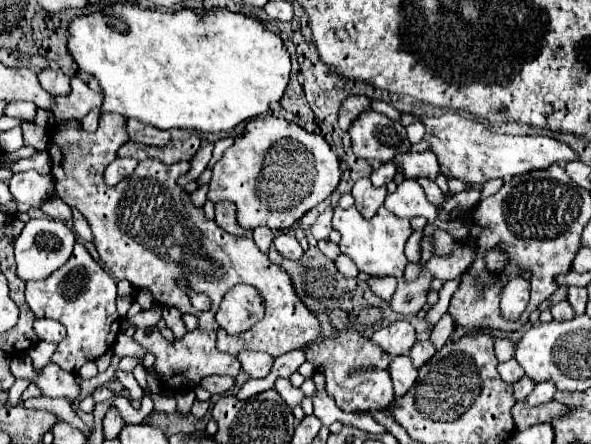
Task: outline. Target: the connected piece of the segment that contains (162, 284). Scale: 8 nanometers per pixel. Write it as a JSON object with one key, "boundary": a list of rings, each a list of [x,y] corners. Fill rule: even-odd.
{"boundary":[[[104,112],[96,132],[86,132],[84,128],[48,128],[48,154],[52,158],[56,190],[68,204],[86,216],[100,260],[114,278],[124,278],[136,288],[150,290],[160,304],[175,307],[183,314],[196,315],[202,330],[216,330],[216,346],[220,352],[238,354],[248,348],[278,358],[284,352],[304,348],[318,340],[318,318],[298,300],[290,276],[286,276],[278,264],[272,264],[252,238],[228,234],[214,220],[208,220],[202,208],[192,204],[190,196],[178,184],[178,178],[190,170],[190,162],[170,166],[146,162],[146,168],[142,168],[144,172],[134,172],[116,186],[104,184],[104,168],[116,158],[116,152],[124,142],[124,128],[126,118],[110,112]],[[180,278],[188,282],[190,290],[210,296],[212,308],[208,312],[199,312],[190,306],[184,296],[186,290],[178,286]],[[238,282],[250,284],[260,292],[266,312],[254,328],[246,330],[246,334],[230,336],[218,326],[214,316],[222,296]]]}

